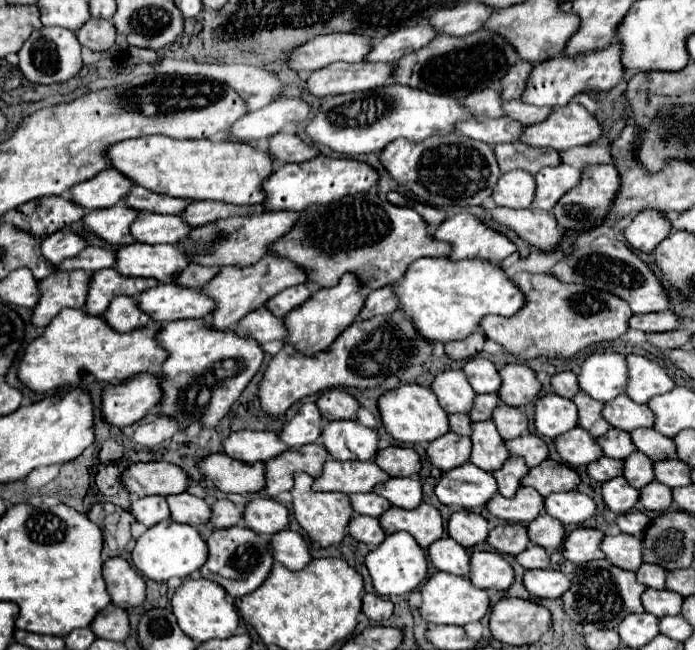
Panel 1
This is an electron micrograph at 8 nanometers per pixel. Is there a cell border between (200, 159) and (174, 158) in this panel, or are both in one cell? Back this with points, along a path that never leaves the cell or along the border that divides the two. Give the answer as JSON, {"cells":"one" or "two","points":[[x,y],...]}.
{"cells":"one","points":[[187,160]]}

